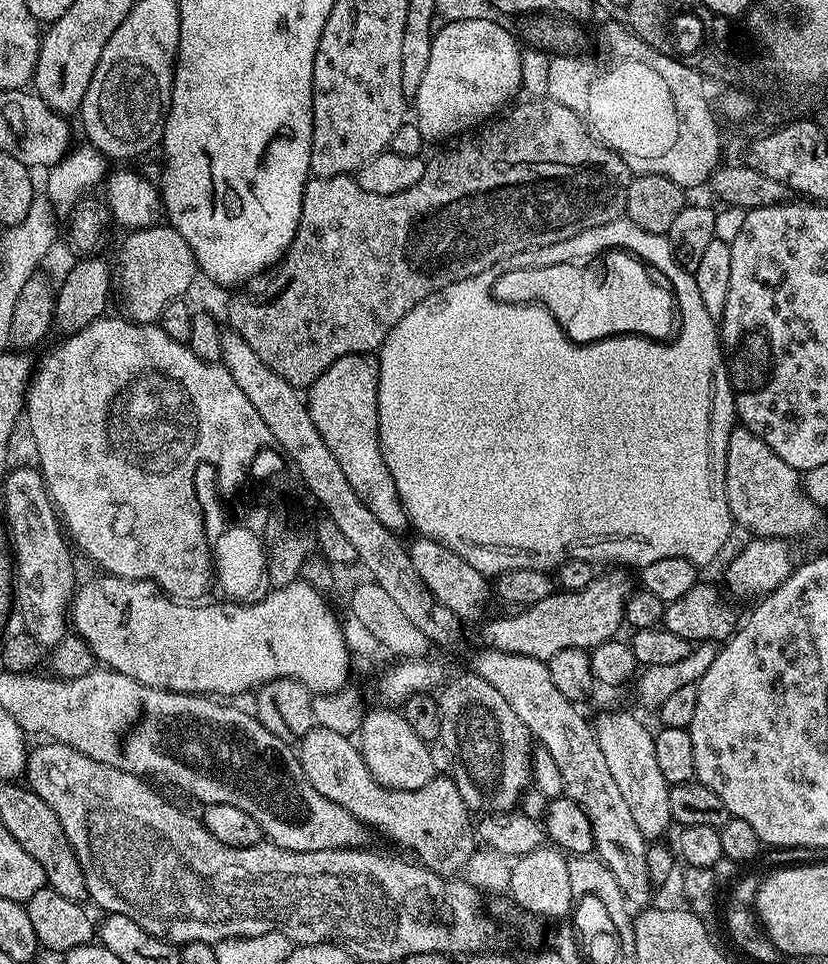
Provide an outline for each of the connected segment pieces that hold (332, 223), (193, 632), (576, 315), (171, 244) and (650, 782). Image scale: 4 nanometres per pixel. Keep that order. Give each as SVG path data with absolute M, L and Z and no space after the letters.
M543 99L536 100L533 104L520 104L505 120L493 119L479 130L465 135L459 141L461 144L457 148L452 148L449 152L444 152L441 156L434 157L432 161L429 159L425 163L424 173L417 184L393 196L370 194L362 190L358 181L351 175L317 176L309 179L302 198L300 225L294 234L291 246L284 253L283 260L271 269L270 274L265 275L263 279L257 278L251 281L243 290L237 291L240 293L228 304L227 327L242 338L246 338L250 350L254 350L254 354L258 354L258 358L262 358L262 362L266 362L266 366L274 370L274 374L286 378L286 382L293 384L297 390L307 390L338 358L347 356L350 352L372 354L379 350L388 336L388 329L393 328L414 305L432 296L438 290L459 280L483 277L480 275L487 268L492 268L503 260L504 263L511 261L514 254L550 246L554 242L574 238L574 234L582 234L582 230L590 230L594 226L606 226L606 222L621 219L625 215L624 207L630 179L630 170L626 162L611 148L606 148L593 139L582 127L581 117L576 116L574 110L562 106L554 99Z
M96 574L93 580L88 580L77 587L70 605L70 624L78 635L90 646L90 650L96 656L101 665L107 666L113 672L121 672L138 682L142 682L151 688L161 688L164 692L191 692L193 694L211 694L216 698L232 698L239 692L251 693L267 680L281 680L290 678L297 680L307 686L313 693L331 693L342 688L349 680L350 651L349 644L344 637L344 625L341 617L336 617L334 609L328 605L329 597L314 586L294 578L288 585L281 588L273 587L267 591L265 596L252 603L223 602L224 604L204 604L205 602L181 602L172 599L165 592L161 592L157 584L150 580L131 580L121 576L109 576L107 574Z
M623 250L605 252L599 258L581 263L580 269L584 271L580 304L570 306L572 314L560 323L575 344L595 344L598 340L629 334L664 342L673 335L673 293L659 279L652 280L653 273L632 253Z
M169 224L129 231L120 246L114 266L114 288L133 323L157 323L161 312L172 300L183 297L198 276L196 259L186 240Z
M628 712L602 713L594 720L594 731L598 746L602 746L602 755L606 757L606 767L634 818L634 826L638 826L645 841L659 841L660 835L668 827L673 827L674 821L668 798L670 786L662 778L662 770L658 770L658 762L654 758L653 733L648 732L647 726L638 717Z

